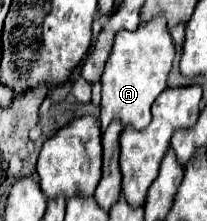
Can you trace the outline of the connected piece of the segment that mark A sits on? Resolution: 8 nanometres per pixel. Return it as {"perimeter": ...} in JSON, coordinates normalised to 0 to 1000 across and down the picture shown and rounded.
{"perimeter":[[[739,81],[729,100],[681,100],[671,136],[614,145],[585,136],[556,163],[556,199],[536,253],[507,290],[507,326],[488,344],[498,443],[488,443],[488,597],[565,543],[594,579],[643,570],[652,588],[691,588],[729,552],[729,480],[768,443],[768,425],[807,398],[807,344],[836,299],[845,208],[826,154],[797,127],[787,81]]]}

